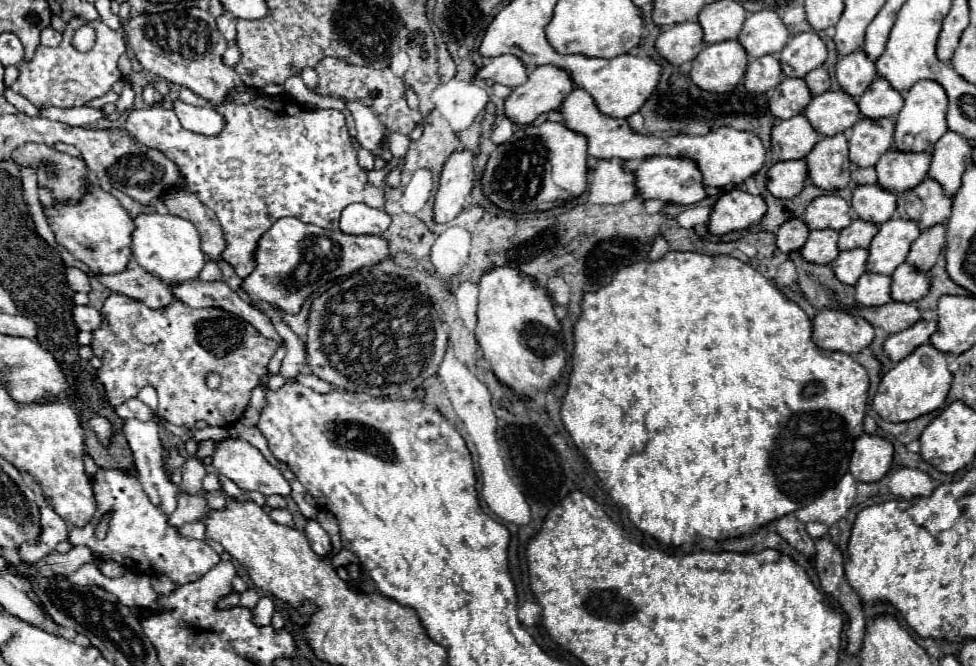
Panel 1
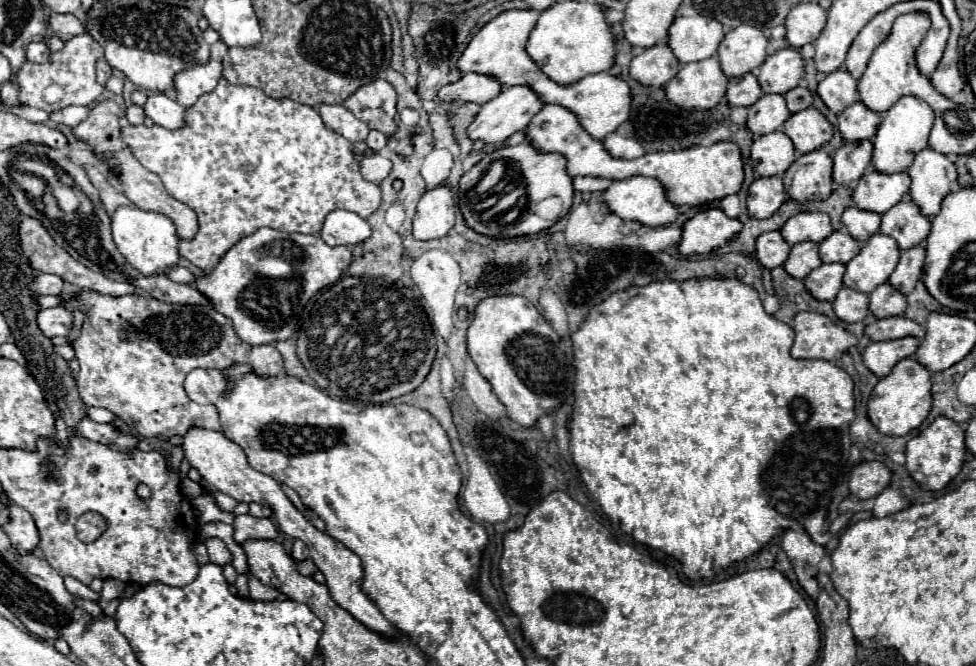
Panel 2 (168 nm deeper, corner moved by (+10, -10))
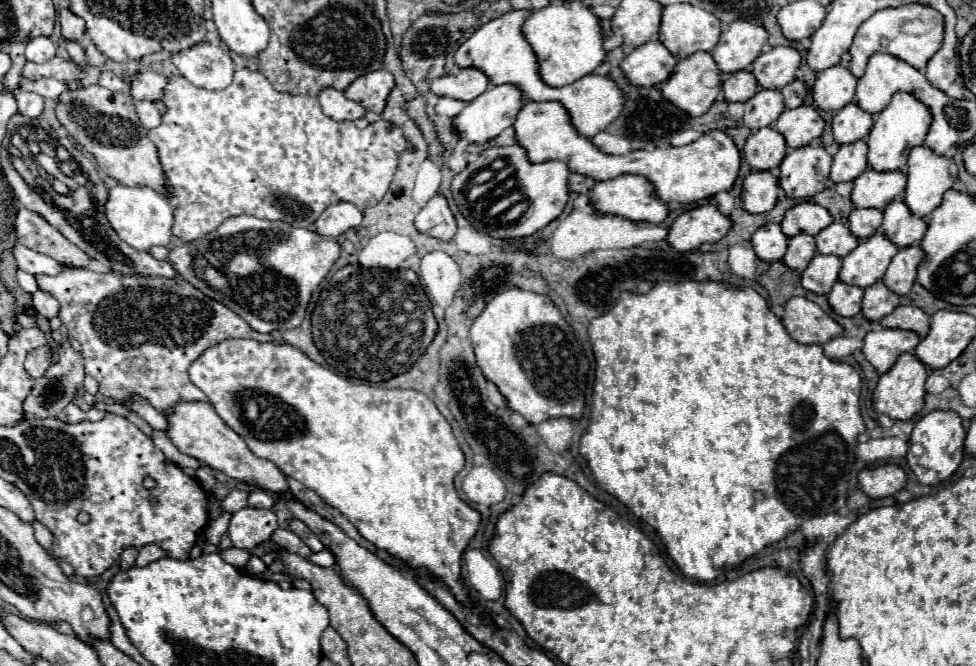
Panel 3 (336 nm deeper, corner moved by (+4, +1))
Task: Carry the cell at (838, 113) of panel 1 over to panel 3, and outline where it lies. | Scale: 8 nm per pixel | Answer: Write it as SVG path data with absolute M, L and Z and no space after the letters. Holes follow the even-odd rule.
M798 106L794 110L784 110L774 128L784 136L788 148L800 148L822 136L824 120L818 116L816 108Z

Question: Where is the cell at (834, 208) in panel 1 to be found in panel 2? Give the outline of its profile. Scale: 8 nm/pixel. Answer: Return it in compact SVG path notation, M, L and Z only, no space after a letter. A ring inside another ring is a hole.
M816 211L798 213L790 217L790 221L786 221L786 225L780 229L788 245L796 245L802 241L820 243L828 235L832 235L832 231L834 229L832 229L830 217L826 213L816 213Z

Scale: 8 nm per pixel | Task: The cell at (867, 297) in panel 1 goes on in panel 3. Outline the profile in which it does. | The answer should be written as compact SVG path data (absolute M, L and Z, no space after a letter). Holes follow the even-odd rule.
M836 282L828 294L828 304L838 316L856 316L862 310L864 290L844 282Z

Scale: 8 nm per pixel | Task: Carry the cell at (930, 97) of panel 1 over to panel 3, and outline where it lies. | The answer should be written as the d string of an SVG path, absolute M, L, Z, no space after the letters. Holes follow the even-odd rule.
M904 92L894 94L892 102L878 116L874 116L874 126L866 140L868 166L876 172L904 170L910 150L924 144L930 122L932 122L932 114L928 114L928 108L920 100L916 100L916 98L912 98L912 94L904 94Z

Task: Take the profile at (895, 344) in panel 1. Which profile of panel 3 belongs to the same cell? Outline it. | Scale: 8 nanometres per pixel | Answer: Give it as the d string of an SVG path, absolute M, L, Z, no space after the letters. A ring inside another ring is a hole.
M872 330L864 338L864 356L866 360L876 368L878 374L888 372L900 354L912 352L918 346L920 338L918 334L912 334L908 330Z

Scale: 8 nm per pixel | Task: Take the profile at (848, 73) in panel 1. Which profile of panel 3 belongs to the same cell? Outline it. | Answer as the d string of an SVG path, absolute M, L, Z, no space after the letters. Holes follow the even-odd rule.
M836 64L816 76L812 98L818 110L836 112L854 100L856 76L842 64Z

